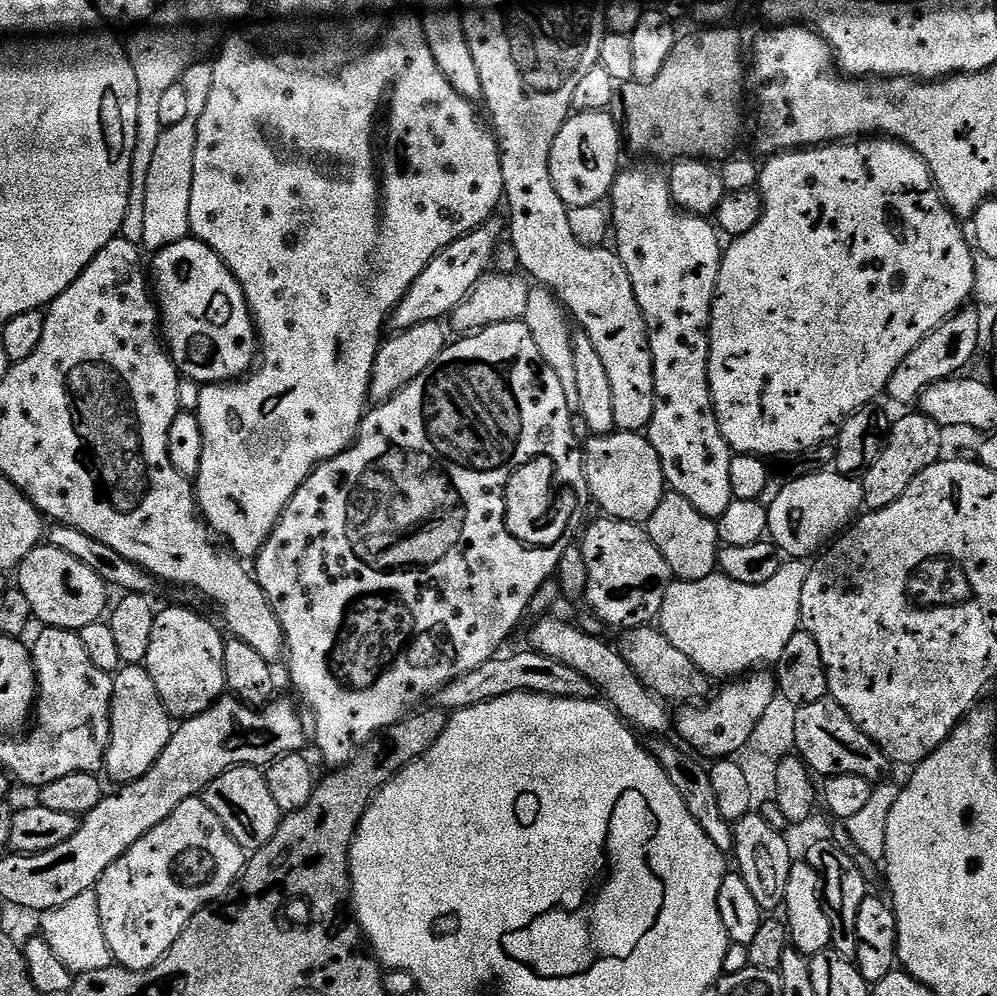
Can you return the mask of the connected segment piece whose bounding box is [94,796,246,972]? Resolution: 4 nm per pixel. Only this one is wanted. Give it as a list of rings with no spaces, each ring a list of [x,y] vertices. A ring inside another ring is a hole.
[[[192,796],[182,806],[166,818],[166,822],[158,822],[154,830],[147,832],[141,840],[134,842],[118,862],[114,862],[102,874],[95,886],[98,898],[98,910],[102,918],[102,934],[106,934],[106,946],[110,946],[112,959],[121,968],[129,968],[135,972],[154,966],[178,942],[182,930],[208,904],[221,900],[230,891],[244,871],[246,853],[244,847],[229,834],[226,826],[206,806],[200,796]]]

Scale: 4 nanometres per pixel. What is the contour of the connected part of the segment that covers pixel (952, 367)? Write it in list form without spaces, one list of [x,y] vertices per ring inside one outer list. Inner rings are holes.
[[[965,307],[946,322],[942,322],[942,326],[935,328],[921,344],[914,346],[914,350],[906,354],[898,370],[894,370],[886,389],[886,396],[900,404],[915,405],[921,394],[930,386],[934,386],[934,382],[951,380],[957,374],[963,373],[960,371],[975,358],[976,351],[980,348],[979,314],[981,315],[975,307]]]

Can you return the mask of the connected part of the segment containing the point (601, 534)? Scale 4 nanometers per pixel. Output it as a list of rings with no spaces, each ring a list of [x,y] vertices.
[[[599,519],[592,525],[589,523],[582,532],[584,588],[588,591],[588,604],[592,607],[593,614],[602,623],[609,624],[612,628],[627,630],[651,625],[660,615],[662,602],[666,598],[666,590],[674,582],[670,566],[666,566],[666,558],[662,558],[658,546],[654,546],[654,542],[641,525],[631,524],[629,520]]]

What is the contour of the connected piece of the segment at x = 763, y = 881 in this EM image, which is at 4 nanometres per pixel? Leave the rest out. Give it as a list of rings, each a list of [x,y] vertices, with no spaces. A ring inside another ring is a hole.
[[[749,814],[735,821],[735,867],[740,876],[750,886],[758,906],[766,914],[776,914],[783,909],[786,898],[786,882],[790,882],[790,870],[794,863],[792,852],[788,849],[785,833],[774,830],[766,818],[758,814]]]

